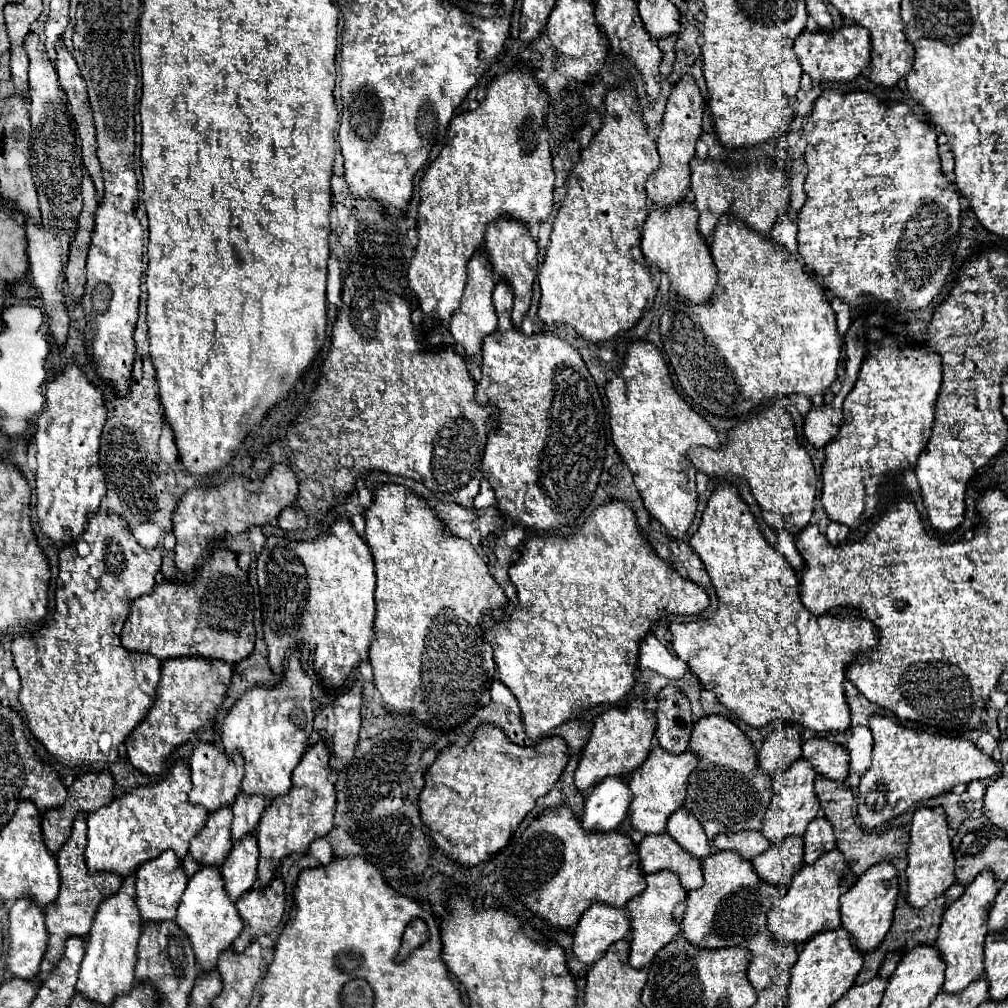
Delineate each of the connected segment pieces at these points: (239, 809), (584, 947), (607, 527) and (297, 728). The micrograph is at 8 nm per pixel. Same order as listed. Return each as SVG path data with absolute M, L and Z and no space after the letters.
M240 794L240 798L236 798L232 810L234 810L232 842L236 844L244 836L256 834L258 822L266 810L266 802L264 802L264 798L244 798L244 794Z
M594 904L588 908L574 930L574 956L590 966L598 962L610 944L628 938L630 922L626 908L612 908L606 904Z
M612 500L608 504L598 506L592 516L576 530L574 536L570 538L538 538L532 536L526 546L524 552L520 554L520 560L516 564L512 564L510 568L510 582L516 586L518 590L518 606L512 612L512 620L508 624L498 622L496 626L492 626L490 630L486 630L484 638L486 642L542 642L544 646L548 646L548 650L544 648L544 662L542 662L542 670L540 676L550 676L550 728L560 726L562 722L568 722L572 718L578 716L578 712L586 712L592 706L598 704L616 704L620 702L626 694L632 692L634 684L636 684L636 672L638 672L638 656L640 656L640 644L642 640L652 632L652 626L656 624L656 620L660 620L664 614L672 614L672 616L694 616L700 614L708 608L710 598L708 594L696 586L694 582L682 578L672 566L666 566L666 562L662 558L658 558L658 554L652 550L652 546L642 538L638 526L636 526L636 516L630 508L630 504L624 504L620 500Z
M290 656L284 678L274 688L256 688L240 696L232 710L226 714L222 726L222 744L226 756L232 758L234 752L240 752L244 758L244 782L242 792L248 796L264 796L274 800L288 794L292 788L292 770L302 760L308 748L308 736L312 734L312 698L310 698L312 680L300 666L298 656Z

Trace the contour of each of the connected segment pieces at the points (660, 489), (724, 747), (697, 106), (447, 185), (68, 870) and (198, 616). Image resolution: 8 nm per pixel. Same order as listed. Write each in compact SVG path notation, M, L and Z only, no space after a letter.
M634 342L624 358L624 366L616 378L612 378L606 384L606 396L610 402L610 428L612 428L612 442L622 456L624 464L634 474L634 484L642 496L642 502L648 510L648 514L658 520L670 538L680 540L688 532L694 514L696 514L696 468L692 466L688 458L688 450L694 446L706 446L706 448L720 448L720 440L716 430L696 412L688 408L688 404L680 398L680 394L674 390L670 372L666 368L666 362L660 354L660 350L650 342Z
M704 716L694 724L694 730L690 736L690 752L698 754L698 766L690 774L688 796L686 796L684 808L698 818L706 836L712 840L716 834L732 834L740 830L760 830L762 816L772 796L772 780L770 776L758 772L754 746L748 742L744 732L724 716Z
M684 76L672 90L664 118L662 118L662 130L656 140L658 154L660 154L660 168L650 176L646 182L648 200L652 204L658 204L662 208L676 206L678 202L684 202L690 188L690 162L694 158L696 142L702 134L702 96L696 86L696 82L690 76Z
M522 64L522 68L514 68L502 76L498 76L486 92L484 102L480 104L478 110L468 112L468 114L460 114L450 122L448 128L448 144L442 148L440 156L428 166L422 182L420 182L420 208L418 208L418 246L416 246L416 254L414 260L410 262L410 270L408 270L408 284L414 290L415 297L420 300L420 308L424 312L424 324L426 328L436 326L436 322L442 320L450 320L454 310L460 308L460 300L462 300L462 290L464 290L464 282L466 282L466 264L468 260L480 250L482 242L484 242L484 230L490 222L496 222L504 216L512 216L514 220L518 220L524 226L532 226L532 224L542 224L550 212L552 212L552 188L554 188L554 172L552 172L552 160L550 160L550 146L548 146L548 130L546 130L546 114L548 114L548 96L546 92L540 88L540 84L536 82L534 74Z
M78 814L76 820L74 820L72 836L68 838L68 842L56 854L56 862L58 862L58 868L60 868L60 882L62 882L60 894L58 894L56 902L52 902L52 906L44 910L46 930L50 934L48 950L46 950L44 960L42 960L42 974L44 976L48 976L54 970L54 966L58 964L58 960L62 958L64 944L66 944L68 938L72 938L72 936L86 938L88 936L100 902L114 896L122 886L122 878L116 878L114 874L96 874L96 876L88 874L88 868L86 868L86 862L84 862L84 850L86 850L86 816Z
M216 550L210 558L206 558L200 574L196 576L192 586L180 582L160 582L152 594L140 596L130 606L128 620L122 628L122 646L126 650L136 650L140 654L152 654L158 660L172 660L180 656L198 656L206 660L224 660L228 664L236 664L254 650L254 594L248 582L248 574L238 566L236 554L228 550Z

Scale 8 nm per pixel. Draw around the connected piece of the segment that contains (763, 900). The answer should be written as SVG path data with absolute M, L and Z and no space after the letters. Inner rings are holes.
M716 852L702 860L702 872L704 872L704 886L698 890L688 892L686 898L686 912L682 920L682 934L684 938L696 946L696 948L732 948L742 946L748 942L748 938L756 936L766 928L766 912L772 908L772 902L778 902L786 888L774 888L766 882L760 882L756 878L756 872L752 870L752 864L748 860L738 858L736 852Z

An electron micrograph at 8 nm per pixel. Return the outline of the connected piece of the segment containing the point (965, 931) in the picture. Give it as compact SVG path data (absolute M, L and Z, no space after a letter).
M986 870L986 872L978 874L972 884L966 886L964 894L956 902L952 902L952 906L942 916L942 924L938 928L934 946L938 948L940 958L946 964L946 972L944 972L946 982L942 988L946 994L962 992L968 984L972 984L976 978L980 978L984 974L982 958L984 958L984 938L988 934L986 920L988 920L992 902L996 898L996 892L998 892L998 884L992 878L992 874Z

